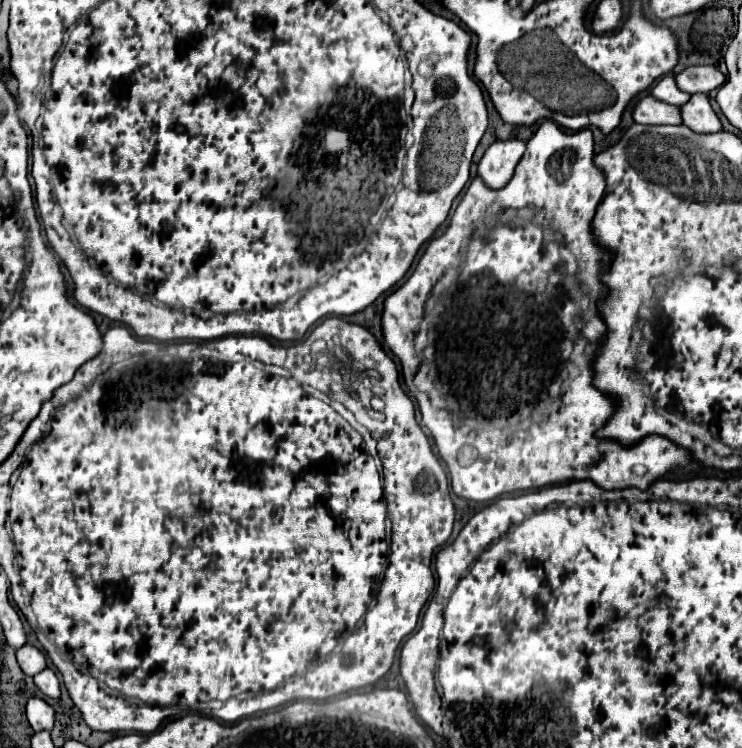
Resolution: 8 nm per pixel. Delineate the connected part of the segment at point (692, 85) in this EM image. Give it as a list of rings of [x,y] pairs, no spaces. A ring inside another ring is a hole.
[[[690,66],[676,76],[676,84],[682,92],[696,94],[696,92],[712,92],[724,84],[724,74],[714,66]]]

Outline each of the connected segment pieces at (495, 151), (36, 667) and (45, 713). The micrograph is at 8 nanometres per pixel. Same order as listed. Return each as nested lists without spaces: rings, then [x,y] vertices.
[[[508,138],[508,140],[494,142],[492,146],[488,146],[488,150],[484,152],[484,156],[478,164],[480,178],[494,190],[504,188],[508,184],[508,180],[512,178],[514,168],[522,160],[524,152],[526,152],[524,140]]]
[[[22,646],[16,650],[16,658],[18,658],[18,664],[20,668],[28,674],[28,676],[34,676],[36,672],[44,670],[46,668],[46,656],[36,648],[36,646]]]
[[[38,696],[28,698],[26,716],[28,716],[28,722],[34,728],[34,732],[52,730],[52,726],[54,726],[54,708]]]

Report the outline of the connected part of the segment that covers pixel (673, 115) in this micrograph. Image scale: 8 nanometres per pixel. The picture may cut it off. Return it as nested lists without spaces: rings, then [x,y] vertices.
[[[644,96],[634,106],[632,118],[638,124],[680,124],[680,108],[660,102],[654,96]]]

